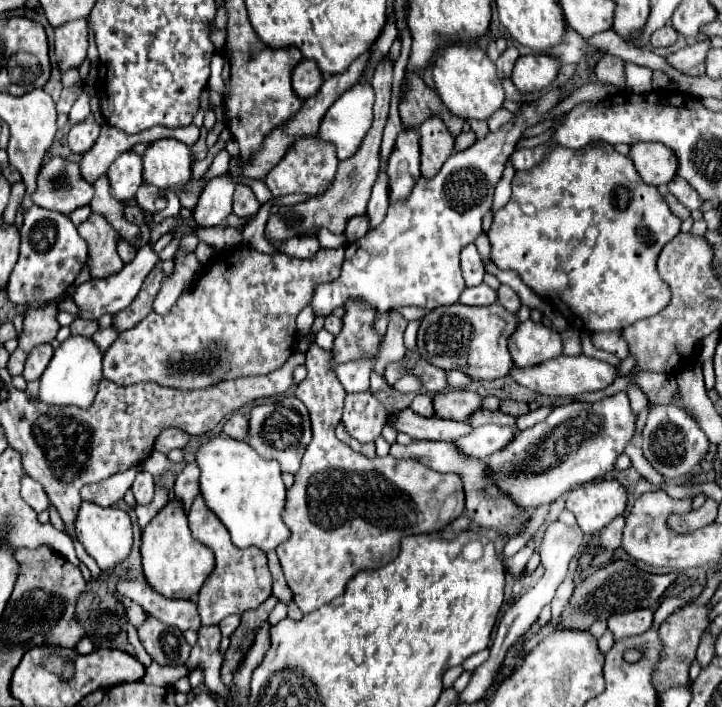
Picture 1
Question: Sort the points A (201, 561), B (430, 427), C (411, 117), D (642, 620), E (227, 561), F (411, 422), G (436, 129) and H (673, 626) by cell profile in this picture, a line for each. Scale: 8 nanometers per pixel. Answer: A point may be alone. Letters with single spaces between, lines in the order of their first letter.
A
B F
C
D
E
G
H

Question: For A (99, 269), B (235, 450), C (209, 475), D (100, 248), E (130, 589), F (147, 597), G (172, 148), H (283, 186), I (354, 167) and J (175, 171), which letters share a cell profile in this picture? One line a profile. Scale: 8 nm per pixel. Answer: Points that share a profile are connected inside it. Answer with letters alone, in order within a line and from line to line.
A D
B C
E F
G J
H
I

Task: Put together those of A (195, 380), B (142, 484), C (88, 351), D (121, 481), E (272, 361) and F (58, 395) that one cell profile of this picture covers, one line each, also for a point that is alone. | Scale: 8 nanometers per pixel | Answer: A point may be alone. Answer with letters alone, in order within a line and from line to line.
A E
B
C F
D

